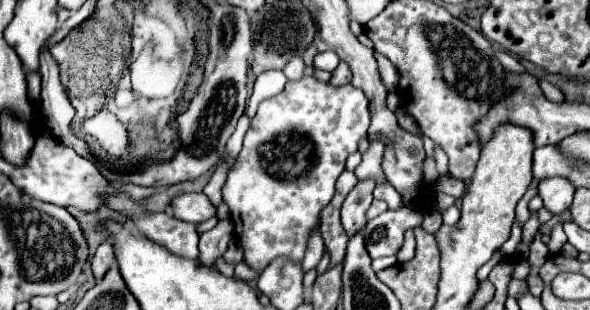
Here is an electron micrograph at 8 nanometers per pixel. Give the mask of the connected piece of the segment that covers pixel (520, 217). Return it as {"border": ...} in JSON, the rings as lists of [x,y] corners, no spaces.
{"border":[[[529,189],[527,193],[525,193],[525,197],[519,201],[519,205],[517,205],[517,223],[523,227],[527,221],[529,221],[529,217],[531,217],[531,211],[527,209],[527,203],[529,203],[529,199],[535,195],[537,191],[533,191],[533,189]]]}

